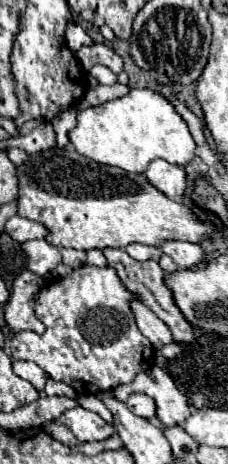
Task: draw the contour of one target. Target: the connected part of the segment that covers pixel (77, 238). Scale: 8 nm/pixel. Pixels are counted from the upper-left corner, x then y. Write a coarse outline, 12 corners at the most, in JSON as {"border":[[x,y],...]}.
{"border":[[66,149],[16,165],[18,215],[78,251],[202,243],[144,175]]}

